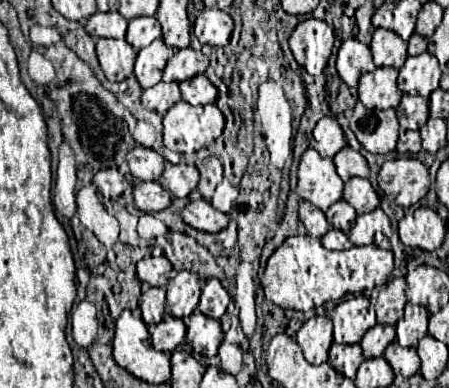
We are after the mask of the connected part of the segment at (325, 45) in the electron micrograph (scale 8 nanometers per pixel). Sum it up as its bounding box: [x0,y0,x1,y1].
[289,18,333,76]

